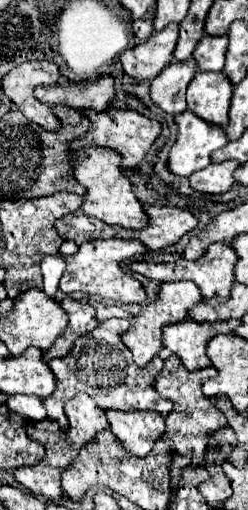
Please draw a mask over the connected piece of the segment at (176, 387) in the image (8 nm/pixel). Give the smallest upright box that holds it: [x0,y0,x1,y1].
[155,355,227,459]

